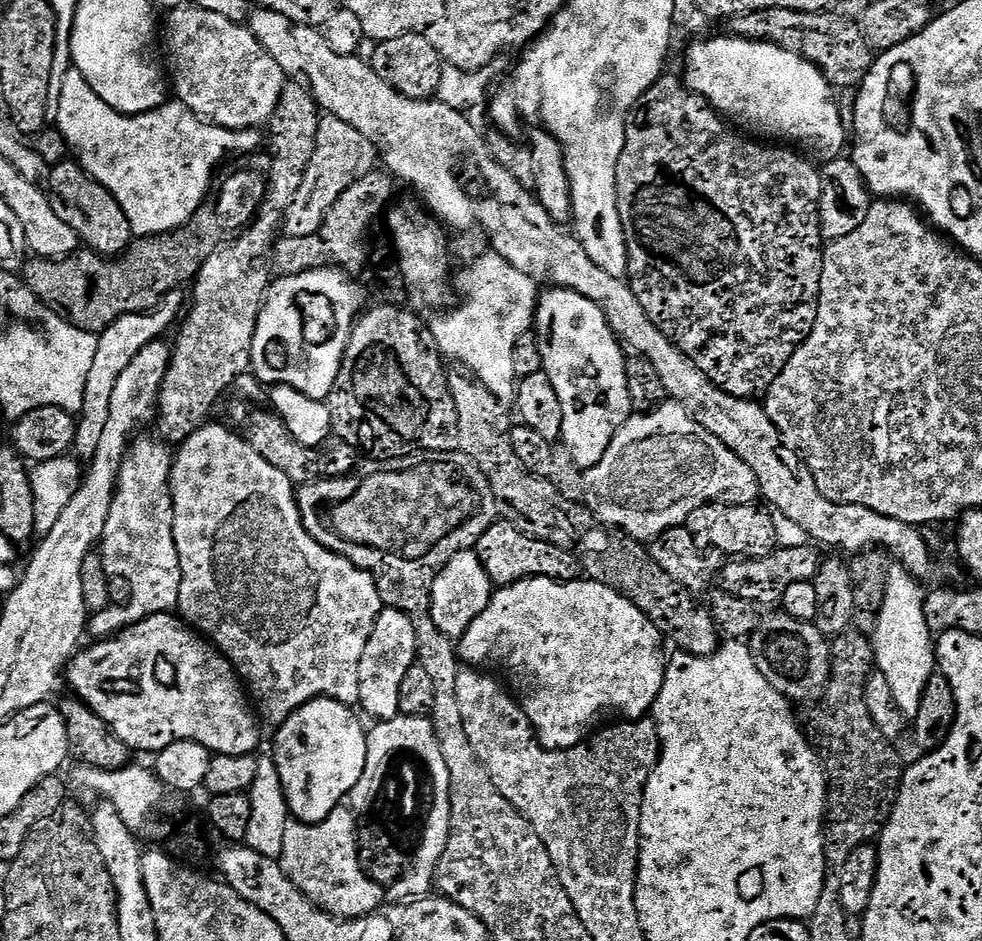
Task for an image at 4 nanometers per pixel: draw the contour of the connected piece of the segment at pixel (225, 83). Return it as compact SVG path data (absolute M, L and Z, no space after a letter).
M173 8L167 13L168 16L162 20L162 56L168 59L166 63L166 72L170 77L171 87L174 89L174 96L181 104L185 104L195 116L199 116L201 120L218 128L242 128L259 129L267 125L271 118L277 115L276 106L279 104L279 98L282 87L286 83L286 74L278 66L278 62L274 62L274 58L269 52L264 51L264 47L260 45L259 40L247 27L230 22L230 18L226 18L217 12L211 12L205 8Z

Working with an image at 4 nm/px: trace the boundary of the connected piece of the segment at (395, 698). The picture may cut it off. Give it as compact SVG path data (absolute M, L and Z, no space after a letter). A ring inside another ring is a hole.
M389 606L383 607L380 611L380 616L376 619L375 630L372 632L371 638L368 640L366 648L360 656L360 672L374 673L374 676L370 676L370 678L376 678L378 682L382 682L382 684L388 686L388 688L386 688L382 694L376 694L376 696L364 694L364 698L368 698L366 703L362 705L365 713L372 714L374 716L373 719L376 719L377 721L390 720L399 716L402 708L402 689L404 680L409 668L411 668L417 661L417 652L418 646L416 632L414 632L414 626L412 626L410 618L407 617L404 612L401 612L401 610ZM398 632L407 632L407 650L404 650L402 646L398 646L398 637L396 637Z

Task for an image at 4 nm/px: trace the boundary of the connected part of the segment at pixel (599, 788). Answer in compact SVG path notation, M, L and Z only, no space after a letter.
M464 666L457 674L458 709L464 719L468 745L497 790L526 817L538 834L570 899L576 896L576 900L580 900L576 888L588 880L584 868L608 868L612 876L616 876L616 872L632 872L632 860L640 863L640 807L644 801L644 787L660 755L660 735L655 719L612 722L601 727L604 729L597 736L589 735L572 748L552 752L536 739L517 697L515 700L494 677L483 676L480 672L483 671Z

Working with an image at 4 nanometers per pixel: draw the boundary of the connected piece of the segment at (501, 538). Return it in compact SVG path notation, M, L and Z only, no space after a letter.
M497 522L484 529L482 538L476 543L476 554L485 568L493 585L516 584L520 580L530 580L533 576L551 580L574 580L581 571L579 559L573 553L554 546L550 542L535 540L525 536L510 523Z

